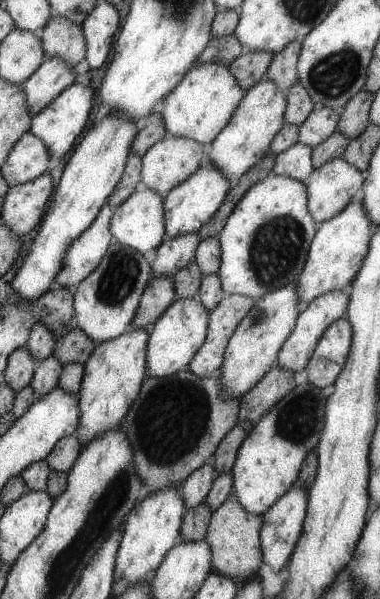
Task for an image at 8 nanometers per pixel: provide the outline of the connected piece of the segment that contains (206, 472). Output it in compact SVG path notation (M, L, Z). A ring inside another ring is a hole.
M212 462L191 474L181 486L187 510L197 508L206 502L217 477L216 468Z

